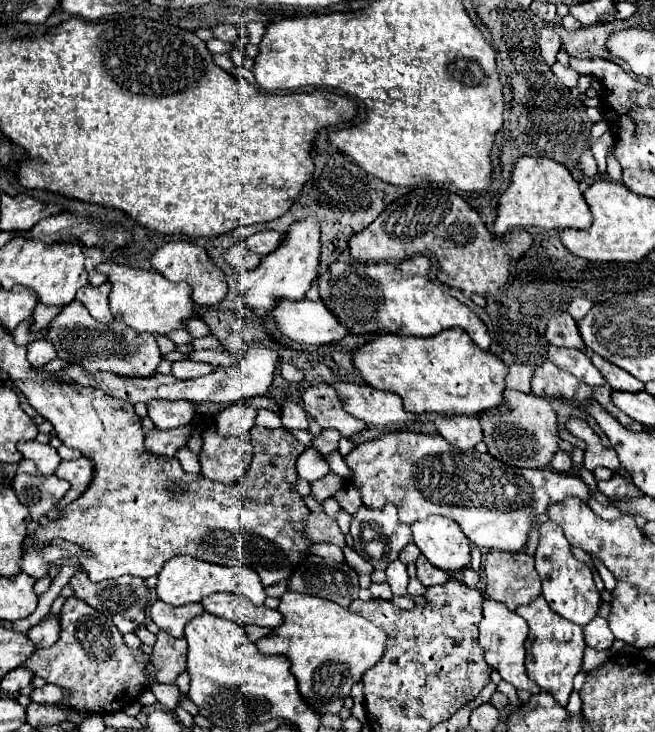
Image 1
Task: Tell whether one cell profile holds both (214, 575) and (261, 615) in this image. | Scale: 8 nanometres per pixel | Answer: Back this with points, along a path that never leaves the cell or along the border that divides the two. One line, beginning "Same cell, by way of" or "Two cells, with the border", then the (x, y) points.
Two cells, with the border (201, 603), (210, 594), (231, 592), (245, 596), (245, 599), (248, 599), (256, 606), (264, 605)

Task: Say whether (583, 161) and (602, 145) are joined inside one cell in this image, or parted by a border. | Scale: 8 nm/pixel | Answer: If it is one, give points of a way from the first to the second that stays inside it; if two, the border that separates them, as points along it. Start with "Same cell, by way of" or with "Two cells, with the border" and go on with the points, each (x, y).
Two cells, with the border (591, 147), (592, 154), (594, 155), (594, 158), (597, 162), (597, 173), (599, 176)

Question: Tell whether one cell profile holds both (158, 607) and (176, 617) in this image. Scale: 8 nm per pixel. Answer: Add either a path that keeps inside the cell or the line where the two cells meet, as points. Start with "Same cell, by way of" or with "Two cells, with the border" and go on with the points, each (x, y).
Same cell, by way of (165, 618)

